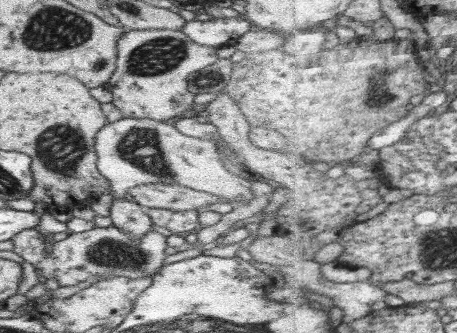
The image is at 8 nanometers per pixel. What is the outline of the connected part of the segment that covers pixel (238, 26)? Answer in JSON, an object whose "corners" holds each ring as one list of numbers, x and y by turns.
{"corners":[[220,17,207,21,194,19,185,22,180,31,198,45,219,48,234,45,240,35,251,28,252,25,244,17]]}

